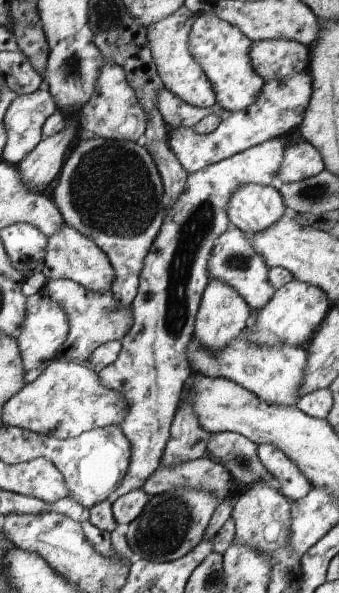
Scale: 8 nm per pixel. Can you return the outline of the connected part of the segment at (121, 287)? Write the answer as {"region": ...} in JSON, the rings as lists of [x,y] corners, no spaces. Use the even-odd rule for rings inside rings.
{"region":[[[91,136],[75,140],[74,147],[65,156],[59,175],[60,181],[54,187],[52,196],[54,205],[57,205],[68,225],[75,227],[86,237],[92,238],[92,241],[106,252],[115,273],[111,291],[116,299],[121,301],[123,307],[132,309],[131,304],[139,288],[143,261],[166,214],[163,183],[153,157],[137,142]]]}

